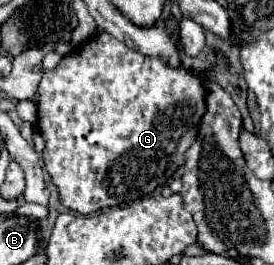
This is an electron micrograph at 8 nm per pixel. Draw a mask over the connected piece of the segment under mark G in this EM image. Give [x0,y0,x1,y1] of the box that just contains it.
[36,31,204,215]

